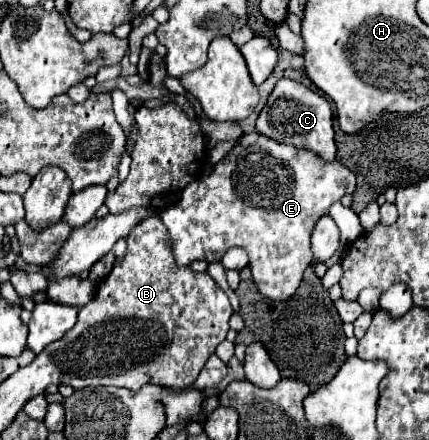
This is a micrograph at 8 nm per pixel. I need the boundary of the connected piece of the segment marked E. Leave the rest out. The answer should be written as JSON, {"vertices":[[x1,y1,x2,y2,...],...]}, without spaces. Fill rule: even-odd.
{"vertices":[[251,132,237,140,207,178,187,184,179,202,161,210,159,218,167,228,167,246,179,266,189,266,195,260,207,260,209,264,219,262,229,248,237,246,249,254,249,268,257,290,271,300,283,300,295,294,305,268,313,262,309,238,315,222,321,216,327,216,329,208,345,194,353,194,353,190,355,174,339,160,323,162,323,158,315,156,311,150,279,144,259,132]]}

